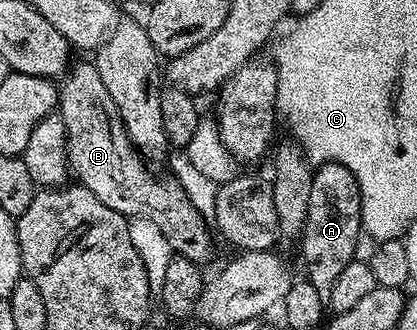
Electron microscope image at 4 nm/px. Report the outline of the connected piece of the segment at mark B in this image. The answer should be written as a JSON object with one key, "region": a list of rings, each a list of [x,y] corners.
{"region":[[[74,62],[65,72],[59,83],[59,114],[63,117],[63,125],[67,129],[65,156],[69,162],[72,178],[80,186],[91,189],[91,193],[95,193],[95,197],[99,197],[99,201],[103,201],[107,209],[115,209],[115,213],[124,215],[130,220],[146,219],[151,221],[151,225],[159,225],[159,233],[165,238],[165,242],[171,245],[174,253],[187,257],[192,263],[205,265],[213,255],[214,232],[210,224],[197,212],[195,205],[191,205],[187,193],[183,193],[183,185],[179,185],[177,179],[172,177],[160,179],[159,176],[149,172],[150,164],[131,141],[121,120],[119,109],[115,101],[111,101],[111,93],[107,93],[103,77],[99,77],[96,62]]]}

